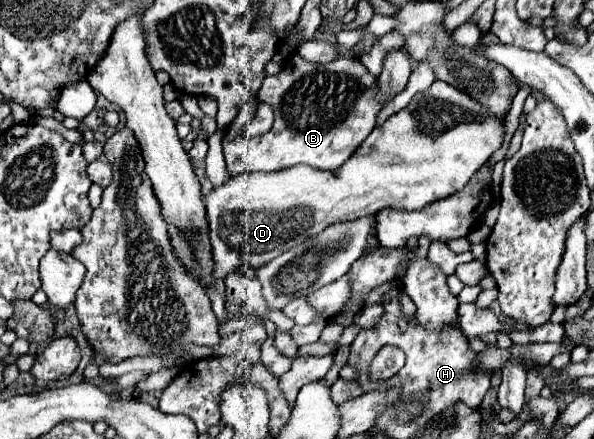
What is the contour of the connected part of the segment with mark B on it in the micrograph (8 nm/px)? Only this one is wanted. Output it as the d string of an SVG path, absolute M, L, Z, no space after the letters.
M293 54L279 74L267 76L263 80L257 92L257 102L267 102L275 110L277 120L271 132L259 138L244 138L242 129L253 120L255 102L245 102L239 110L239 116L227 127L223 138L223 156L227 162L227 170L231 172L231 176L237 176L241 172L277 172L297 164L307 164L319 170L335 170L345 160L349 160L349 156L361 146L361 142L375 128L375 118L377 112L381 110L381 104L375 100L375 96L377 96L377 78L369 76L367 68L357 58L345 56L329 64L313 64L305 62L299 54Z

